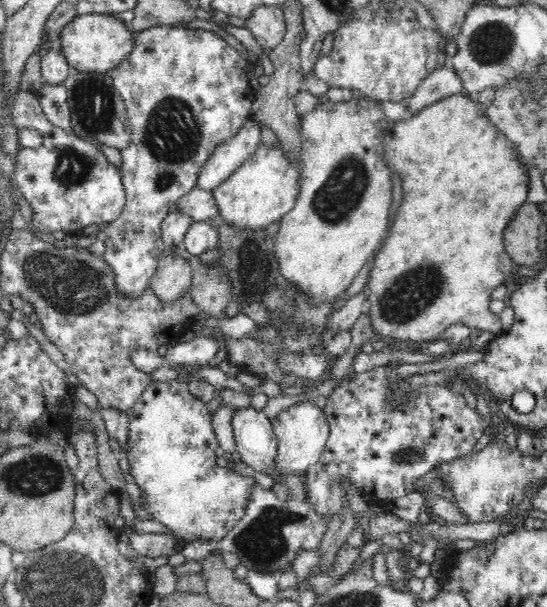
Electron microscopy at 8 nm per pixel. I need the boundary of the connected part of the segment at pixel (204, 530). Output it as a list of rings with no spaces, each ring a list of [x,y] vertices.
[[[178,380],[162,383],[148,383],[138,403],[128,416],[128,441],[123,453],[128,458],[130,474],[140,488],[146,510],[154,521],[167,528],[166,534],[174,537],[179,547],[199,539],[215,542],[226,537],[229,531],[242,519],[251,500],[251,491],[257,484],[252,477],[240,477],[226,469],[216,458],[218,441],[212,429],[212,413],[206,407],[205,399],[198,399],[191,393],[189,385]]]

